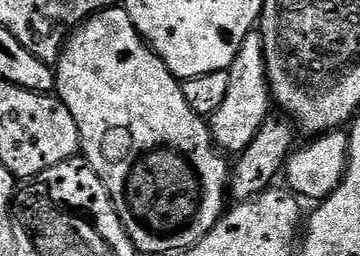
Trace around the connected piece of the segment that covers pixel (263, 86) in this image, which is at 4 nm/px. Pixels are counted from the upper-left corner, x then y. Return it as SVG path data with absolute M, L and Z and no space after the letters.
M255 29L244 37L240 45L240 53L232 61L228 77L228 94L220 104L220 109L209 116L210 136L214 138L214 146L223 153L240 153L260 133L260 125L272 115L272 96L270 82L266 76L266 62L264 61L264 41L261 30Z

